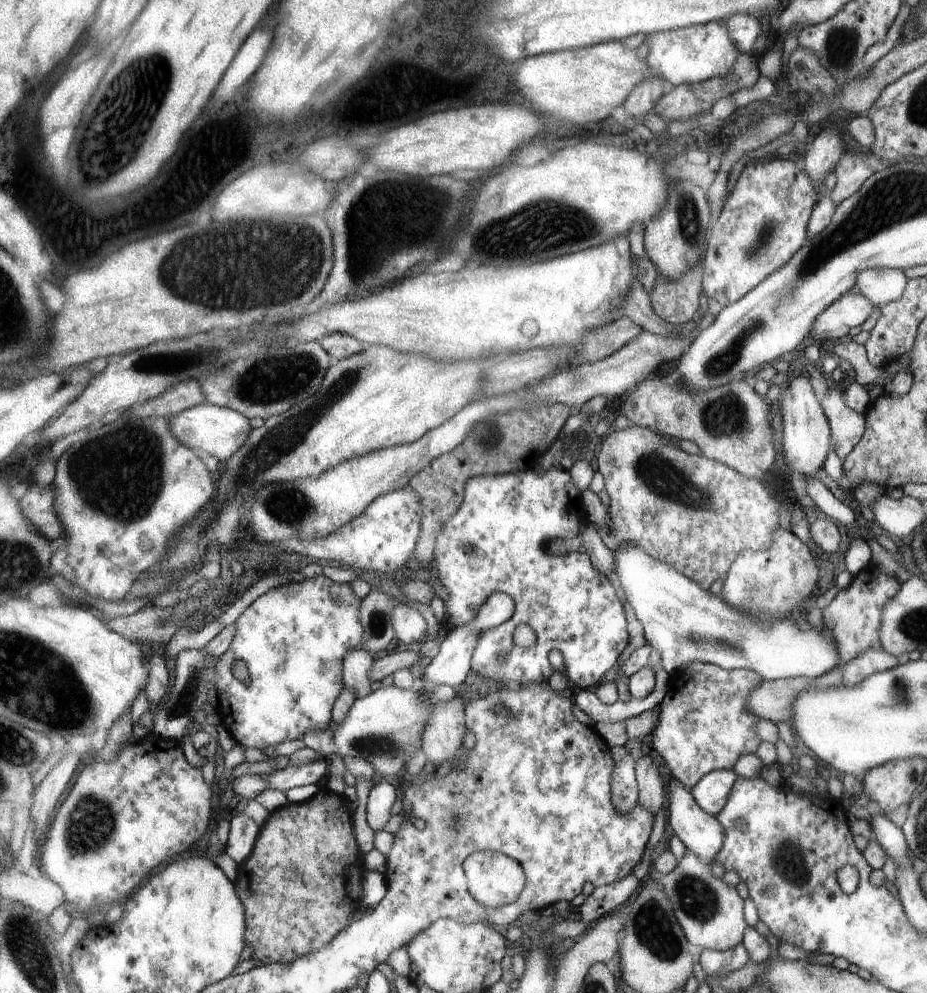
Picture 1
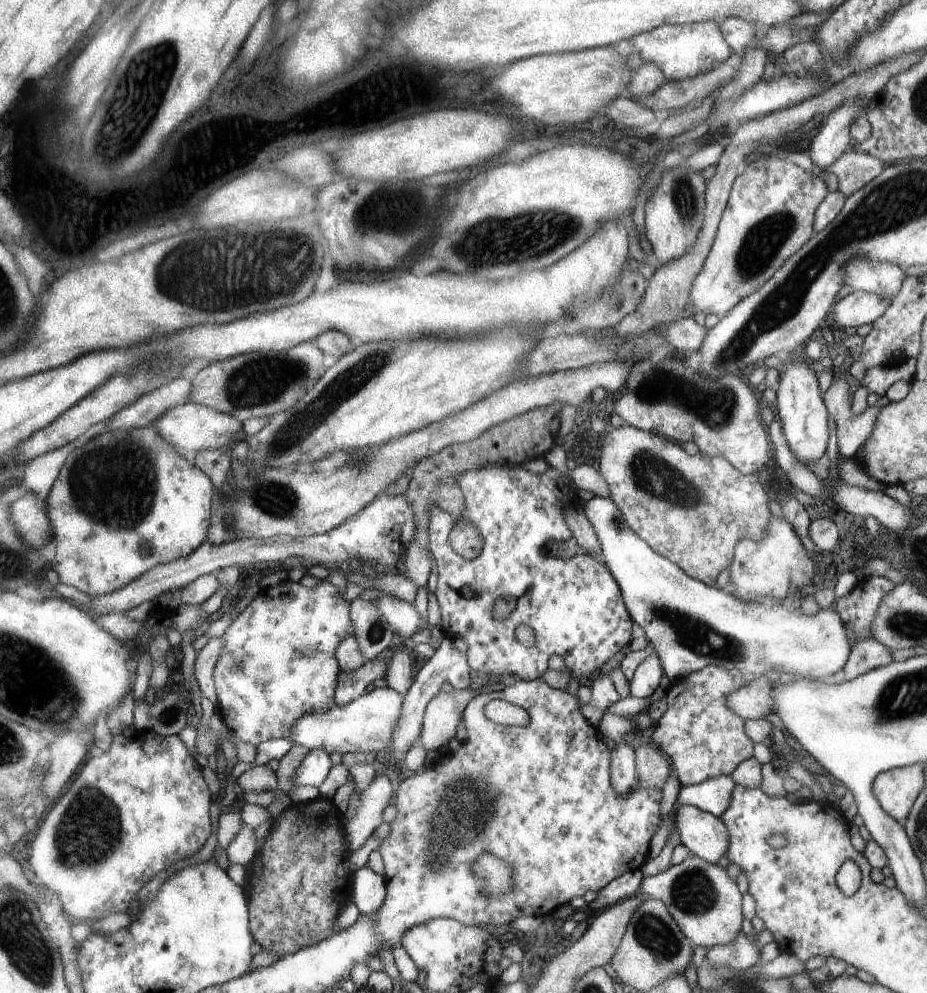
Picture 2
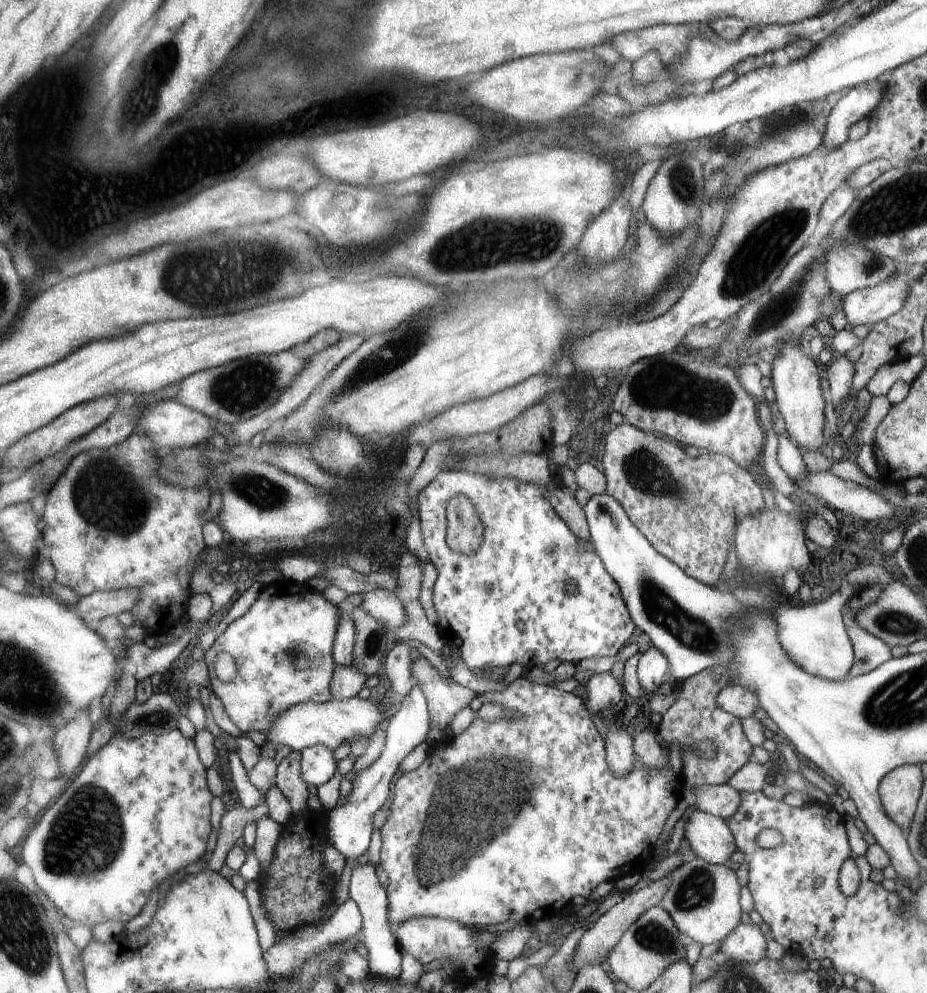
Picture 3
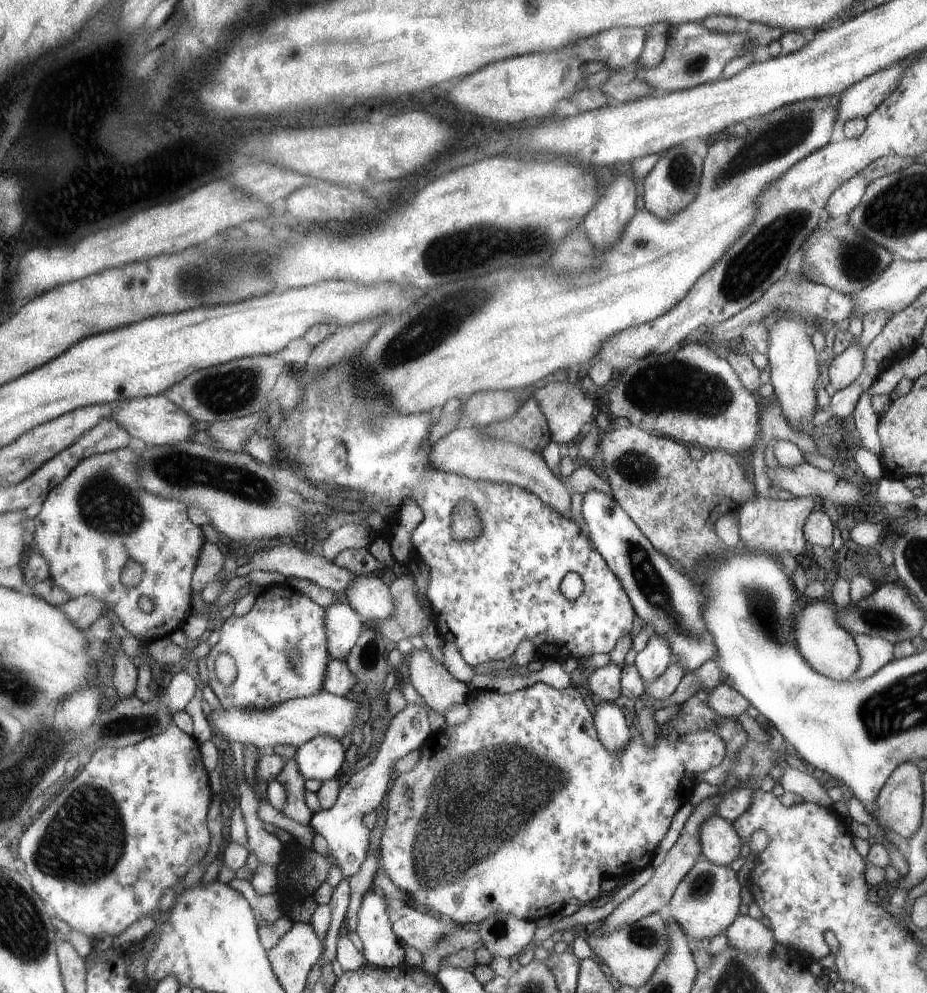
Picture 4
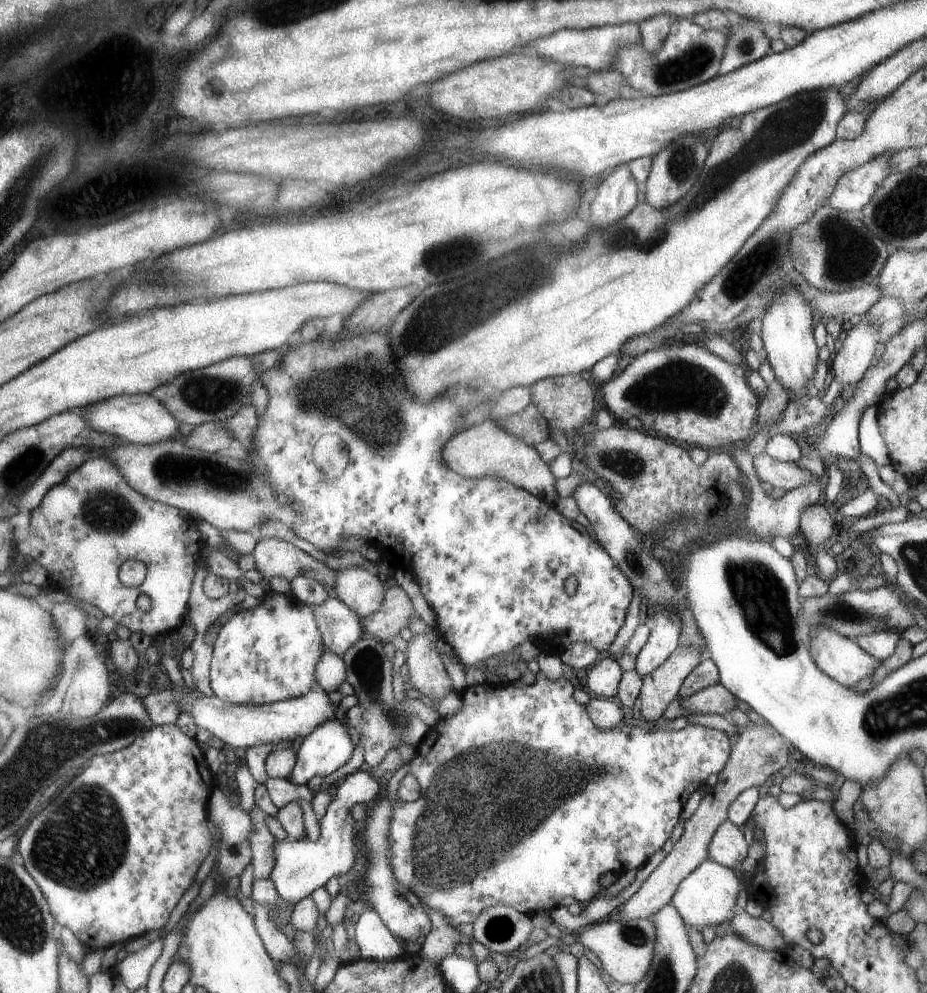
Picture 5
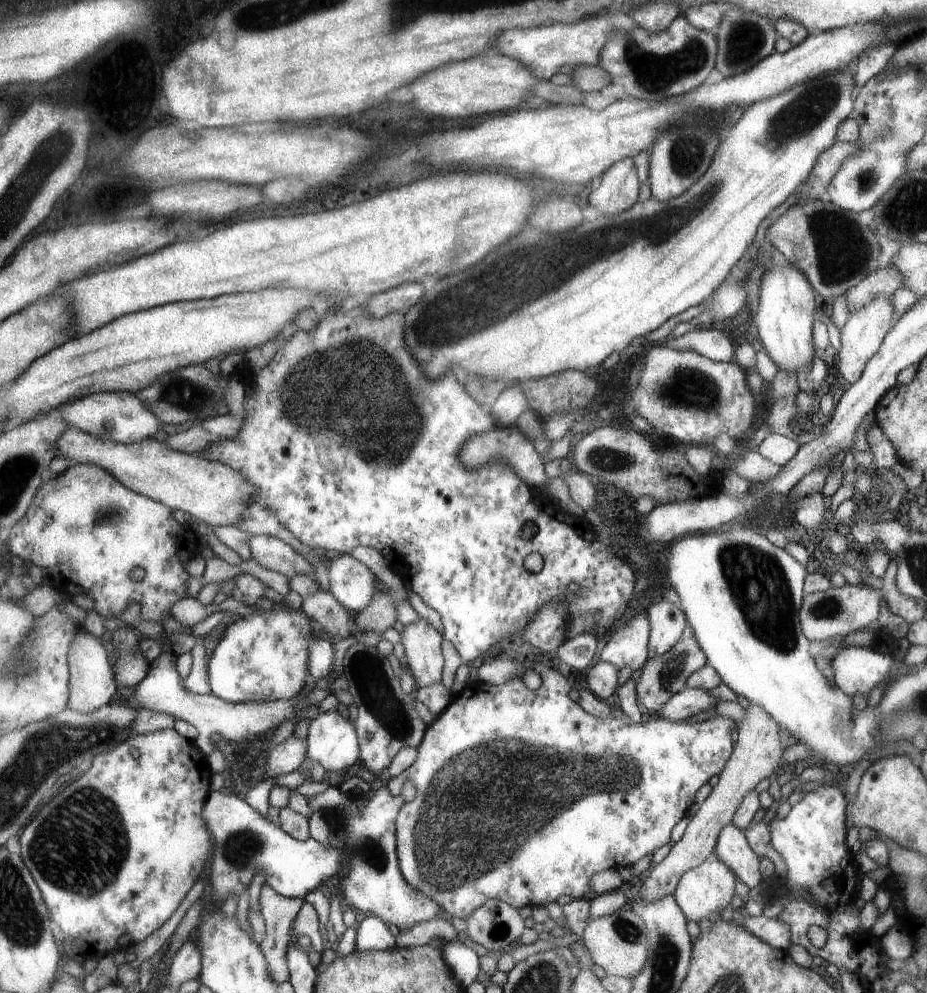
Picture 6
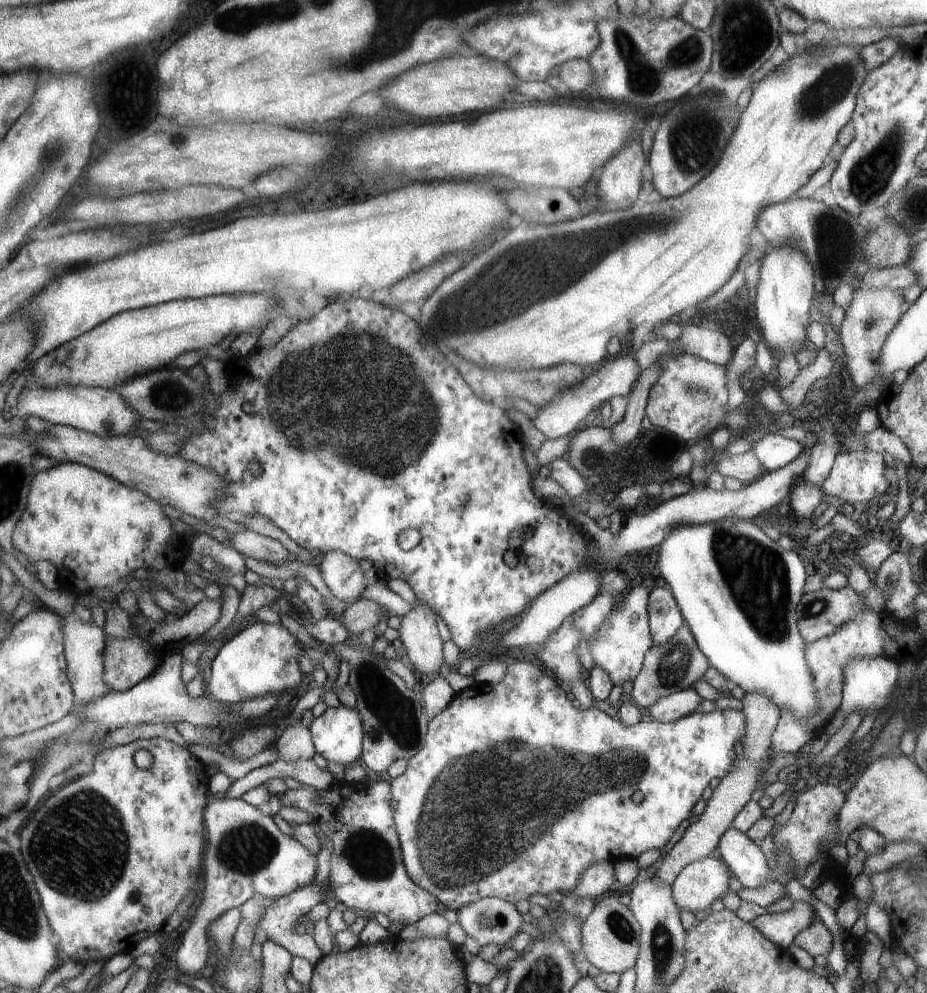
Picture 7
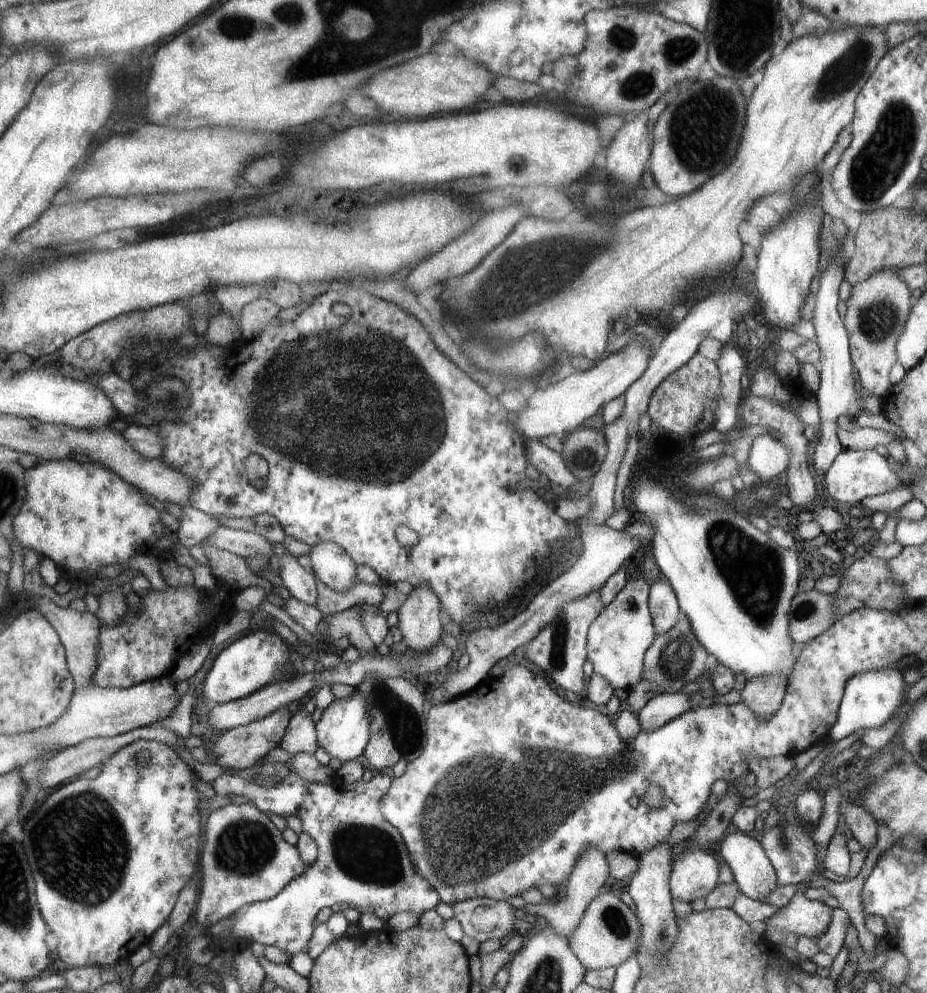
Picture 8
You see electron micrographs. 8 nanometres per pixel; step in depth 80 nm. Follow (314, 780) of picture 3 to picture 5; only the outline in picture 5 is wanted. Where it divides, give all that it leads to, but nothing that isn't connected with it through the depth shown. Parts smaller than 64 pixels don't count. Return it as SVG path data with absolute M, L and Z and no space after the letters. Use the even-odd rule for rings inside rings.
M337 718L324 722L304 738L289 780L304 785L313 776L323 778L337 772L351 760L356 746Z

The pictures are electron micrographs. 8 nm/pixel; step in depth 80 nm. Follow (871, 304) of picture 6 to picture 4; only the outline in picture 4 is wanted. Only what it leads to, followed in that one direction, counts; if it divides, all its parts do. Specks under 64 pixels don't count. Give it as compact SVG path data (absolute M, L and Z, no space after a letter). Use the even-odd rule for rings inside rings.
M854 337L851 344L841 354L832 355L827 361L828 382L836 391L851 384L859 376L861 367L864 366L864 350L859 350L855 345L857 338Z

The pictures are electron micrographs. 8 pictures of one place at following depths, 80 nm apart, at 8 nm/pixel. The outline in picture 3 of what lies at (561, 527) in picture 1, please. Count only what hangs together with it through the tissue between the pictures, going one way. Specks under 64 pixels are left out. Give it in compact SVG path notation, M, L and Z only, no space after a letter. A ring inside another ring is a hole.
M445 470L439 473L432 481L424 487L420 496L420 512L419 520L421 522L422 540L425 544L426 550L429 552L430 560L438 570L438 577L433 588L433 603L438 614L437 626L439 634L446 640L447 644L455 649L458 649L460 656L464 661L475 671L478 669L497 667L506 670L510 664L517 662L522 666L523 672L527 672L533 666L540 667L541 663L545 664L551 658L561 660L561 662L570 662L575 665L580 660L591 658L591 656L613 656L615 652L621 649L621 646L626 646L627 638L633 632L633 620L629 618L628 607L624 600L621 600L619 594L620 585L615 584L615 579L611 574L607 574L607 569L604 567L600 556L589 550L581 548L581 542L571 531L567 525L555 514L553 507L549 501L544 497L546 488L534 482L523 482L513 477L501 478L497 475L477 474L467 472L457 472ZM464 494L469 497L476 506L477 514L484 522L484 541L478 548L477 552L471 555L466 555L457 552L448 545L448 528L450 525L448 519L448 504L453 495ZM573 582L576 589L573 592L565 591L565 583Z

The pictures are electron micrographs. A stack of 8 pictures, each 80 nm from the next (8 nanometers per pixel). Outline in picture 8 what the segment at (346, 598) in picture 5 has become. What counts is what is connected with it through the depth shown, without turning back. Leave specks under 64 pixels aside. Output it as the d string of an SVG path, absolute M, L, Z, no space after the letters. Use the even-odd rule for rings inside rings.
M327 541L311 547L309 555L313 573L327 586L345 592L348 588L361 583L357 579L358 564L342 546Z

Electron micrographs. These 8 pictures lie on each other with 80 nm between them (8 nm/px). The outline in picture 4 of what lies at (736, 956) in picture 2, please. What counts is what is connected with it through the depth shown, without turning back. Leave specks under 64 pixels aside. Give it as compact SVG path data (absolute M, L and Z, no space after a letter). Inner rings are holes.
M748 915L736 916L726 928L728 945L736 951L760 957L771 954L775 943L772 932L761 921Z

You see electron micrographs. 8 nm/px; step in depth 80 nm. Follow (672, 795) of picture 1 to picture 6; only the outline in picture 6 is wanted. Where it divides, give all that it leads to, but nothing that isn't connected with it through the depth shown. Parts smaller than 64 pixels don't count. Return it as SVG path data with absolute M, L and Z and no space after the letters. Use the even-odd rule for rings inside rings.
M732 822L721 828L712 850L717 858L733 869L737 878L751 889L762 882L759 857L747 845L745 835Z

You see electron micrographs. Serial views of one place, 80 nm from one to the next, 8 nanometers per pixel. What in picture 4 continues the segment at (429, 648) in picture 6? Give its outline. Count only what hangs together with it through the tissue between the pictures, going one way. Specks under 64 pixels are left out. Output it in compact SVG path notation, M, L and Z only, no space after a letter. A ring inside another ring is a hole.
M429 648L413 649L408 675L425 703L442 716L455 704L468 704L473 691L467 683L455 680Z

